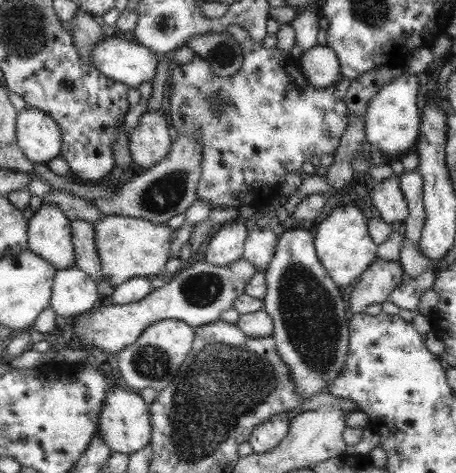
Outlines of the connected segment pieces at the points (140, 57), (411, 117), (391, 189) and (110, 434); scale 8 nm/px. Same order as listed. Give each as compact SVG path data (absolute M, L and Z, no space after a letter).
M119 34L107 37L99 42L90 55L92 65L94 65L103 75L116 82L127 84L130 88L137 89L145 82L152 82L157 74L159 60L149 47L143 46L131 37L120 36Z
M403 72L371 98L365 114L367 141L384 156L405 154L418 144L422 114L419 110L419 80L415 75Z
M399 176L391 177L376 183L369 194L372 204L379 212L379 216L389 224L393 222L405 223L410 217L410 207L406 195L402 192Z
M114 387L106 393L105 405L99 416L98 431L101 431L107 446L113 452L133 454L138 450L145 449L152 441L150 404L136 391L127 392L120 387Z

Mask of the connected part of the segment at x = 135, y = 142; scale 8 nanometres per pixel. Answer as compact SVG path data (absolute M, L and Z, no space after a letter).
M163 110L142 114L138 125L130 133L130 151L134 166L152 169L171 152L171 130Z

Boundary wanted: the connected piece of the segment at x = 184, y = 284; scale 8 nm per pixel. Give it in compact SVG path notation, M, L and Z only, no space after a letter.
M245 257L240 258L237 262L231 263L226 267L212 266L210 262L199 262L195 266L183 267L172 279L165 283L162 287L154 289L143 300L132 302L131 304L119 304L112 302L111 305L97 306L89 313L78 315L74 318L73 331L75 335L82 341L83 345L91 344L101 348L109 354L118 354L123 352L127 346L135 344L150 329L151 325L155 325L160 321L177 320L189 324L191 327L201 327L214 324L221 321L221 312L233 308L239 297L246 293L246 286L250 284L251 279L259 270L249 262Z

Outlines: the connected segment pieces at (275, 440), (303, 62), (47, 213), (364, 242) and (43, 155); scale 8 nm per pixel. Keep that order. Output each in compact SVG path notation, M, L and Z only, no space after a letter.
M289 412L277 414L267 423L259 425L251 435L250 445L253 452L267 454L275 450L290 433L292 419L289 419Z
M327 45L315 46L298 60L310 86L319 89L334 87L342 76L338 55Z
M42 202L40 208L28 220L28 238L30 243L29 250L35 252L51 262L57 270L65 270L71 267L77 267L75 259L74 231L72 230L72 220L67 216L66 211L57 204L51 202Z
M333 205L329 215L318 225L316 230L316 248L331 278L343 288L355 285L362 274L370 268L378 258L379 244L370 233L370 223L361 207L354 205Z
M28 105L24 112L18 114L18 144L29 160L35 163L48 163L61 156L64 143L62 128L44 112Z

